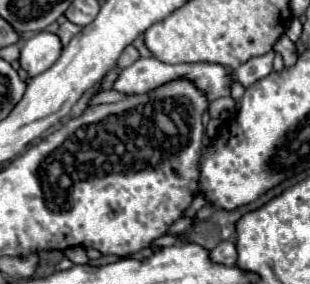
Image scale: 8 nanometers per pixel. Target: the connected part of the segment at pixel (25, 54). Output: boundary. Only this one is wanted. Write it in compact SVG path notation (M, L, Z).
M42 30L24 42L20 52L20 66L28 72L30 78L34 78L40 72L48 70L60 58L60 52L62 52L60 38L52 32Z

